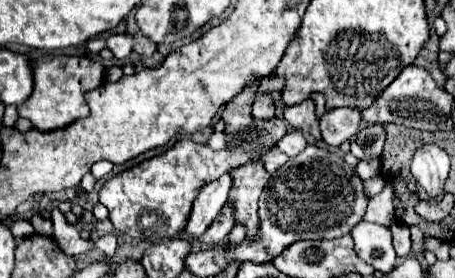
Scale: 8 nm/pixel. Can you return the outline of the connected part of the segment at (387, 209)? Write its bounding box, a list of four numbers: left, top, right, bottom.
[365,185,395,225]

